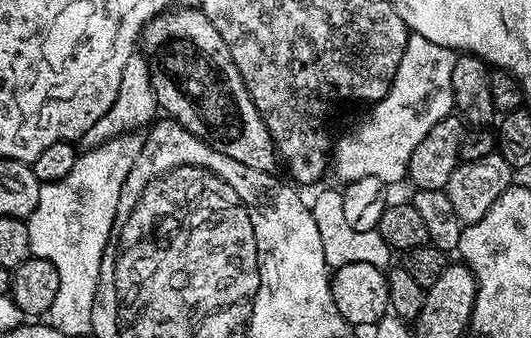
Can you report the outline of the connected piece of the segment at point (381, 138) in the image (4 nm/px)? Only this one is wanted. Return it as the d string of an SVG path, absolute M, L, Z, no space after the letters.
M409 33L405 55L398 65L396 79L394 79L390 92L380 102L371 107L368 118L364 118L356 126L356 131L344 134L334 146L334 153L330 158L330 166L341 178L341 183L347 184L354 180L362 180L362 176L378 176L386 184L405 181L410 164L410 156L414 156L414 148L422 144L426 132L434 128L442 119L453 113L452 77L457 55L447 46L434 44L434 40L426 40L420 34Z

